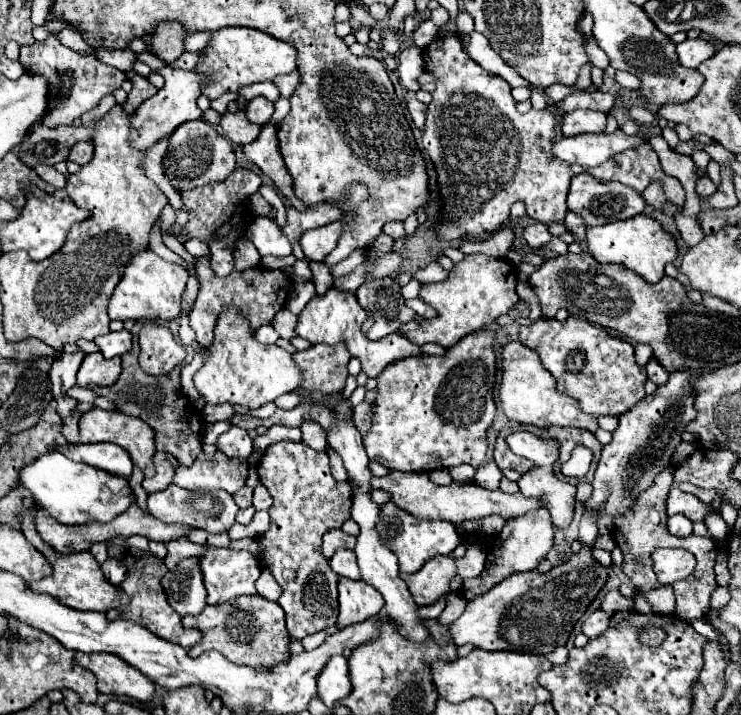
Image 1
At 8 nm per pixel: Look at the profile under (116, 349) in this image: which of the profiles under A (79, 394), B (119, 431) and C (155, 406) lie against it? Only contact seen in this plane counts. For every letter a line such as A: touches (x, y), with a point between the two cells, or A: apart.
A: apart
B: apart
C: touches (131, 344)

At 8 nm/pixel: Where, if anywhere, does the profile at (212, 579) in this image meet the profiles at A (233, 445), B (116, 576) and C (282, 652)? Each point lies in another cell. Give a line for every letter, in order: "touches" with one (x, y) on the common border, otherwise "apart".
A: apart
B: apart
C: touches (232, 599)

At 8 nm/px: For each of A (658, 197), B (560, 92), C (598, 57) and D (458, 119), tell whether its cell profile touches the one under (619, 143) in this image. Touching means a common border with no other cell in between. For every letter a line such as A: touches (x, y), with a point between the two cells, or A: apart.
A: apart
B: apart
C: apart
D: touches (588, 166)

